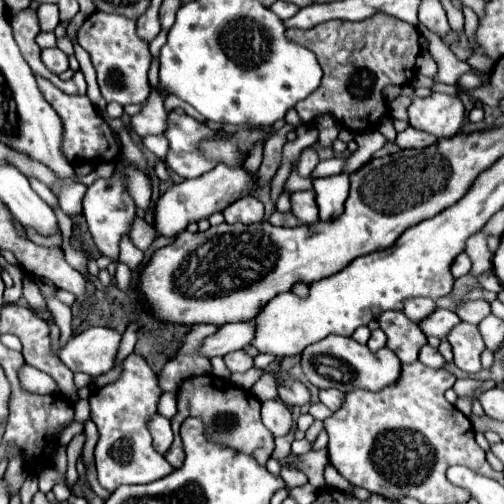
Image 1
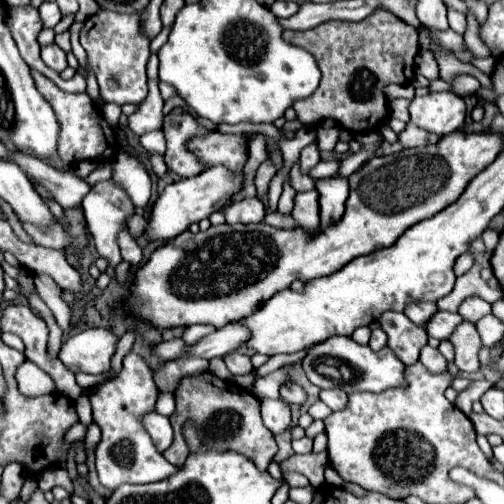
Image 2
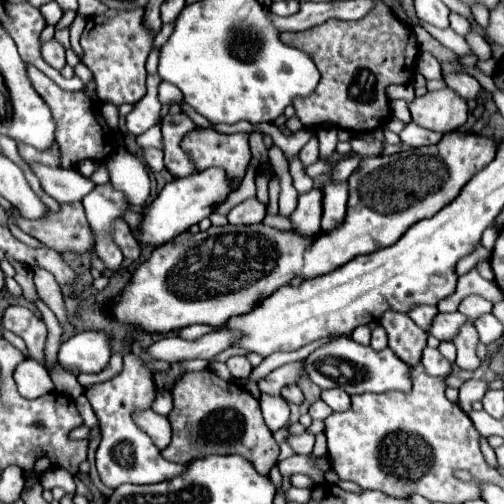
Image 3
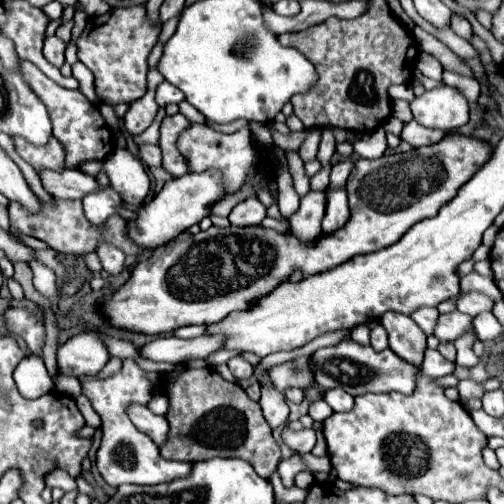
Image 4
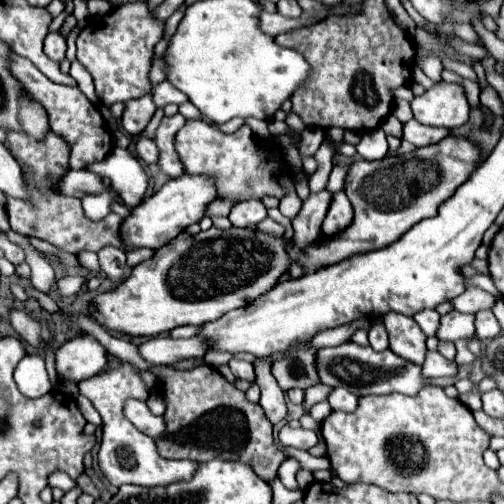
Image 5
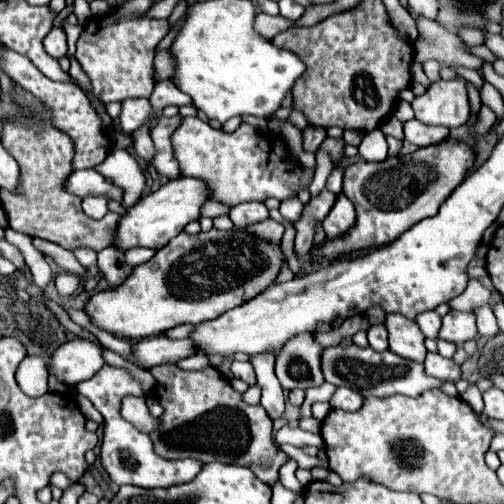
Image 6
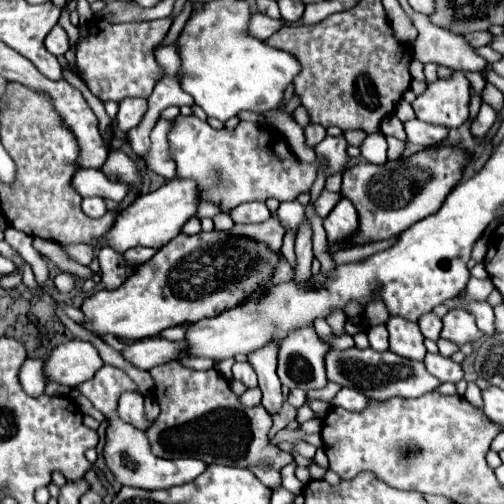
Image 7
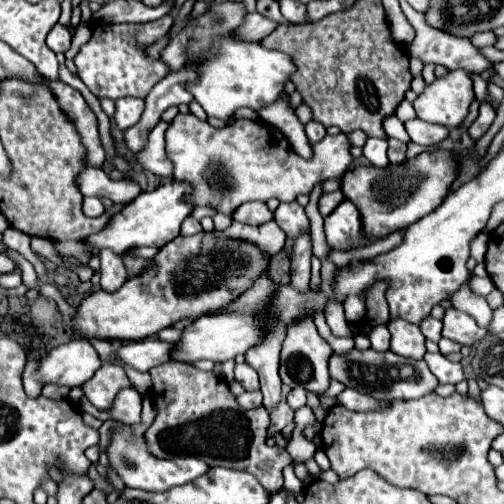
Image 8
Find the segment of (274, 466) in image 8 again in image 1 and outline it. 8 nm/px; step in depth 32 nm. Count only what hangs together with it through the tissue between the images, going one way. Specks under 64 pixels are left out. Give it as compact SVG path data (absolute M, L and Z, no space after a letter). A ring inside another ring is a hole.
M202 374L202 376L192 376L182 380L178 388L178 412L172 418L174 442L172 442L172 448L164 454L164 458L174 468L180 468L184 464L184 446L180 440L180 426L190 416L200 418L206 424L206 434L212 442L234 448L242 454L248 454L260 466L266 466L266 462L272 458L272 452L276 448L274 436L272 432L268 432L268 428L260 420L260 402L248 390L238 388L230 380L220 380L212 374Z

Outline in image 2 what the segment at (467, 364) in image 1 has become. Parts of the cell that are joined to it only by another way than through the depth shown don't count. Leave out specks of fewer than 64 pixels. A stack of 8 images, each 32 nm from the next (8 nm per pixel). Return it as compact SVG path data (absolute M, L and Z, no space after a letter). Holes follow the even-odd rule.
M462 322L456 332L450 336L450 342L456 348L456 360L454 364L460 370L466 372L476 372L480 368L480 360L478 360L478 350L482 346L478 330L472 322Z

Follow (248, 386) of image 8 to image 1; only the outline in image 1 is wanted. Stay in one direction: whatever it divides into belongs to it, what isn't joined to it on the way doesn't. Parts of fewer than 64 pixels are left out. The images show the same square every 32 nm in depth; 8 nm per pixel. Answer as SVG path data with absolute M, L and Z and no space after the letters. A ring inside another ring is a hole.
M242 350L228 352L224 356L224 362L226 362L226 366L228 366L230 372L248 372L252 368L252 356L248 356Z

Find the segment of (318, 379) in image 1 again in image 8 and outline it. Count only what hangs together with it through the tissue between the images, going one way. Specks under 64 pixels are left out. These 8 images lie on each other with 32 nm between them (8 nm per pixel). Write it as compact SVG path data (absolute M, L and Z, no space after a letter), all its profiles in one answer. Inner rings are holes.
M354 348L346 356L334 354L330 358L330 376L334 380L346 384L346 388L354 388L358 392L370 394L380 400L416 400L416 398L422 398L422 396L434 392L434 388L438 386L436 376L432 376L432 372L424 360L404 358L390 350L374 352L372 348L368 348L364 352Z

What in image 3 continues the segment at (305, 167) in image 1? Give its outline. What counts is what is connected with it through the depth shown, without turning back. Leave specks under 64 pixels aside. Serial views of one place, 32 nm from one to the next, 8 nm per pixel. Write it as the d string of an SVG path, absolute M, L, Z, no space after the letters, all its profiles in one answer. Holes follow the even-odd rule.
M314 132L312 138L304 144L304 148L300 150L298 156L300 156L300 160L302 160L304 166L308 166L308 164L312 164L312 162L318 160L318 136L316 136L316 132Z

